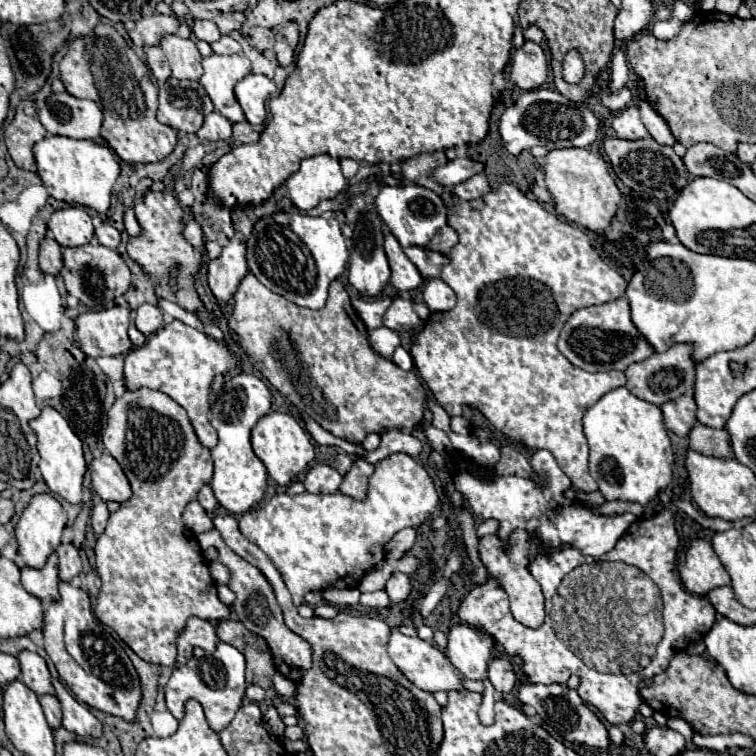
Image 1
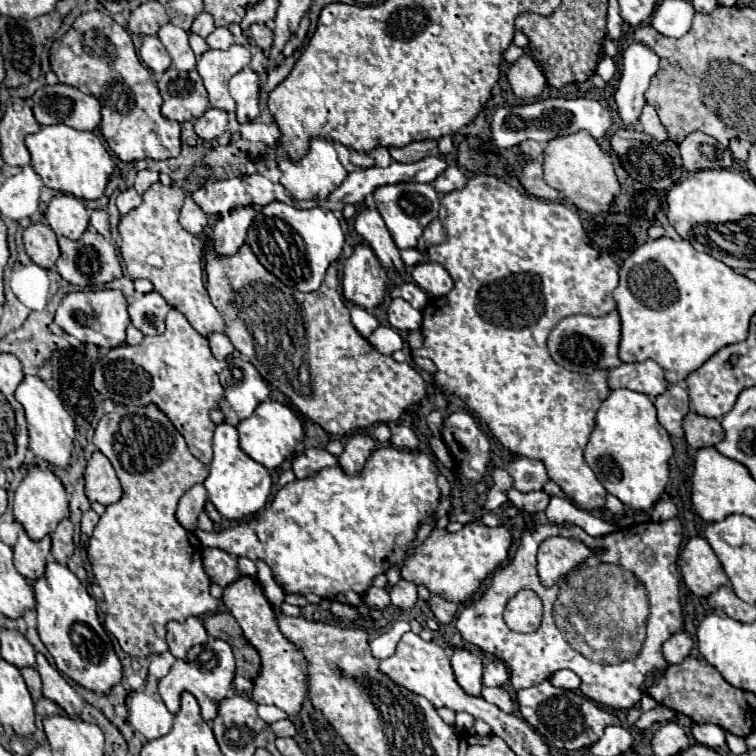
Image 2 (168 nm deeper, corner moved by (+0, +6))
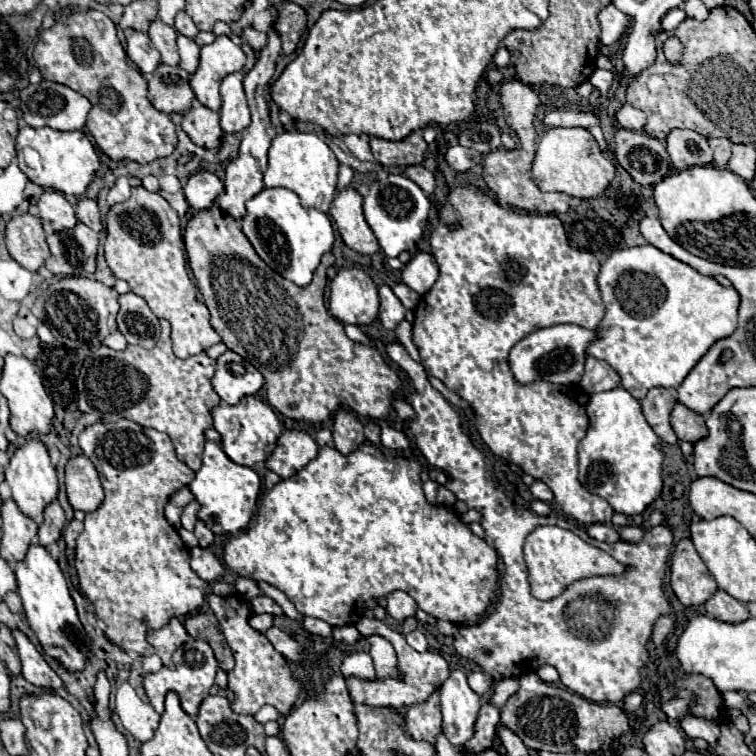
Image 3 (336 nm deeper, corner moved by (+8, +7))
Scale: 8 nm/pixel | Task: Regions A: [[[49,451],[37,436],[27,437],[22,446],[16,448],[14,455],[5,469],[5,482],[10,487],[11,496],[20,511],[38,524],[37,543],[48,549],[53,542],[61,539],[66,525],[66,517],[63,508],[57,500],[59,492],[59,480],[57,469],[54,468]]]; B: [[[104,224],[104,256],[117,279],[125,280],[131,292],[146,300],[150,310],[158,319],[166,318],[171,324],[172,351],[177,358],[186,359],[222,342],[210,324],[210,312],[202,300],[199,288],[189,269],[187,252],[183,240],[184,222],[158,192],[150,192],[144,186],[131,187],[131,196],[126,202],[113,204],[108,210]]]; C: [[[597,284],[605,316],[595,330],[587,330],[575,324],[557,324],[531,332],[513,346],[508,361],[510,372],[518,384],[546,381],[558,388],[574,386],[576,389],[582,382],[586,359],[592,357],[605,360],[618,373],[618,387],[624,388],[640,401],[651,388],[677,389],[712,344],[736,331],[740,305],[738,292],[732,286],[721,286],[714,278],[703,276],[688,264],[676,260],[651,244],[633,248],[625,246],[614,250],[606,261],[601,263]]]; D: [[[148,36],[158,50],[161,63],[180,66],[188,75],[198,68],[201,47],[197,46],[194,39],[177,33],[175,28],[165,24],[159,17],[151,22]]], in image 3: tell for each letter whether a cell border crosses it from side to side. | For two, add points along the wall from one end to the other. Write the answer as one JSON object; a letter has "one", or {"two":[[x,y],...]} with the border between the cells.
{"A":{"two":[[56,499],[52,499],[43,508],[42,521],[39,525]]},"B":"one","C":{"two":[[595,330],[595,337],[585,348],[584,352],[587,356]]},"D":{"two":[[177,33],[176,48],[179,56],[179,65]]}}

